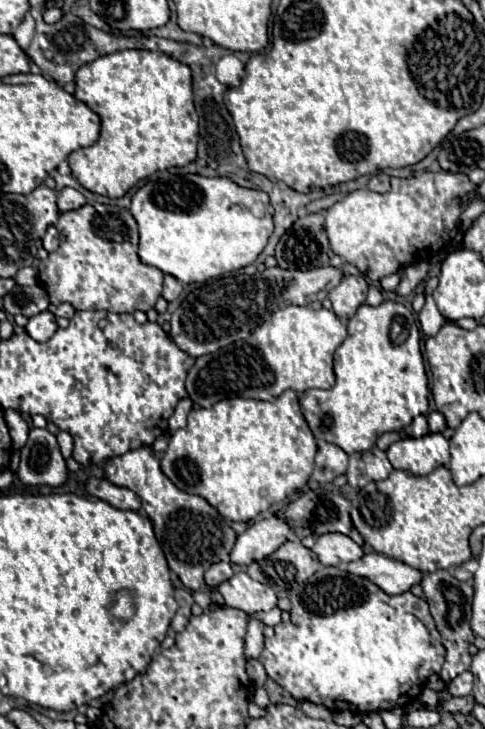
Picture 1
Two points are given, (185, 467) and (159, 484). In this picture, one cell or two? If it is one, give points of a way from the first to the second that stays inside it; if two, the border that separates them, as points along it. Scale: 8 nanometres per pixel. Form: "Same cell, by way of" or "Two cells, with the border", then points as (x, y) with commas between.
Two cells, with the border (162, 454), (160, 468), (180, 490), (202, 496), (226, 520), (231, 521)

